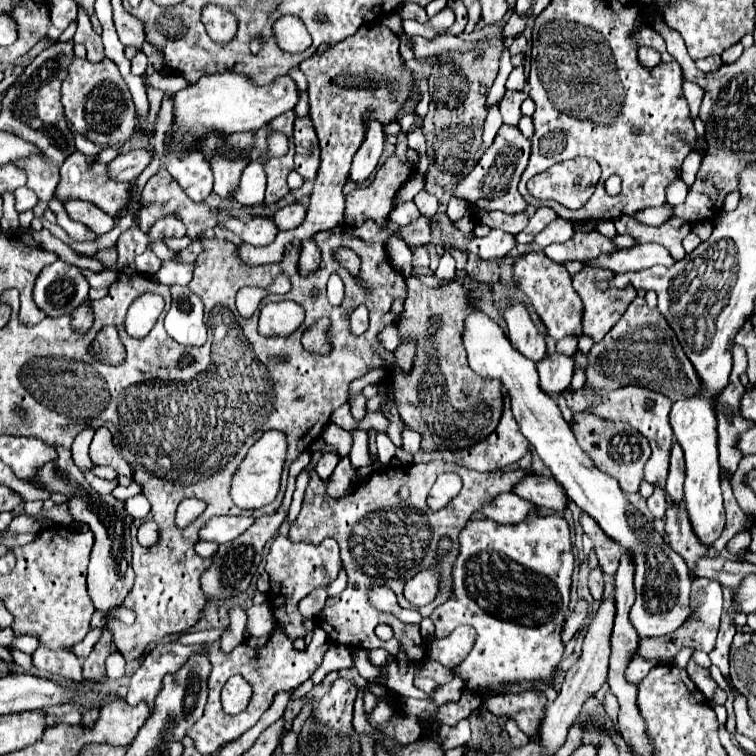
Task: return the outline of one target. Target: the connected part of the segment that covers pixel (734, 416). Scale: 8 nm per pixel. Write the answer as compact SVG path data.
M734 345L734 367L730 375L730 383L716 397L716 415L718 415L718 452L722 473L734 473L740 461L740 451L736 449L738 433L752 427L752 421L740 417L740 395L744 387L740 383L740 375L746 371L746 353L742 347Z

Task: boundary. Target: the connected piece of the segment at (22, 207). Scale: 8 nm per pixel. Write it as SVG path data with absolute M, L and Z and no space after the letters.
M20 187L14 191L14 197L16 197L16 211L22 213L22 211L28 211L28 209L34 209L34 205L38 203L38 197L34 195L32 189L28 187Z

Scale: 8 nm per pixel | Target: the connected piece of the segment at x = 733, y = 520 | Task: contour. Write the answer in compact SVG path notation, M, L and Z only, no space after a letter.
M726 477L721 480L722 495L724 495L724 509L726 509L726 529L722 533L722 537L716 541L716 551L724 549L728 545L728 541L740 533L740 531L750 531L750 523L746 521L746 515L742 513L742 509L738 507L732 489L730 489L730 482Z

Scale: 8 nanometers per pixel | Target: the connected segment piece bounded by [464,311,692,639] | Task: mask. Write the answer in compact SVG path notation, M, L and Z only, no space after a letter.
M482 311L466 319L464 347L468 353L468 363L472 369L476 369L478 375L502 381L512 399L512 413L520 425L520 431L536 449L544 465L550 469L552 477L560 481L568 499L576 503L584 513L588 513L606 533L606 537L618 543L620 549L632 557L632 563L636 565L636 603L630 611L630 621L638 635L642 639L660 637L682 627L692 617L688 565L684 565L684 559L662 539L652 521L646 519L626 499L618 481L600 471L594 461L580 449L570 425L564 421L556 405L556 399L548 397L548 393L540 389L534 361L516 351L504 337L504 331Z

